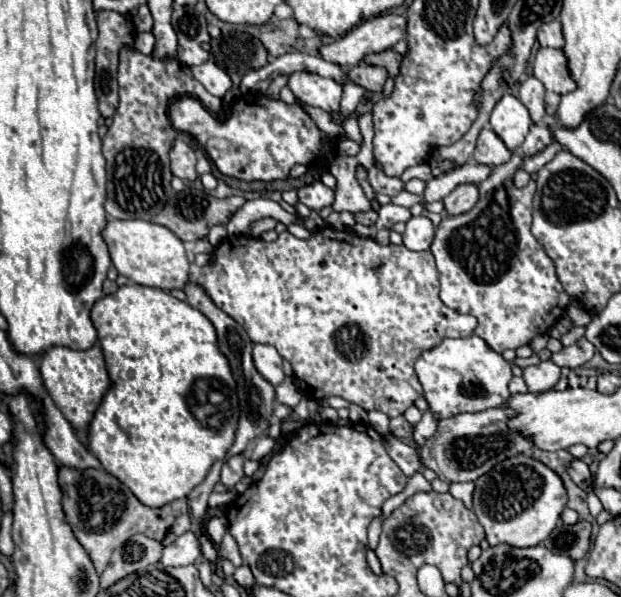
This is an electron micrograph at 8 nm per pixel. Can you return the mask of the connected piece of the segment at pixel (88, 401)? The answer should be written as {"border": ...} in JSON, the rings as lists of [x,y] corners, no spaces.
{"border":[[[93,345],[87,351],[73,351],[67,347],[53,347],[49,349],[43,357],[43,369],[41,369],[41,377],[45,383],[45,389],[49,391],[51,399],[55,401],[55,405],[59,407],[59,411],[65,415],[65,419],[81,431],[89,429],[89,423],[105,395],[105,391],[109,389],[109,375],[105,369],[105,361],[103,361],[103,353],[99,345]]]}

